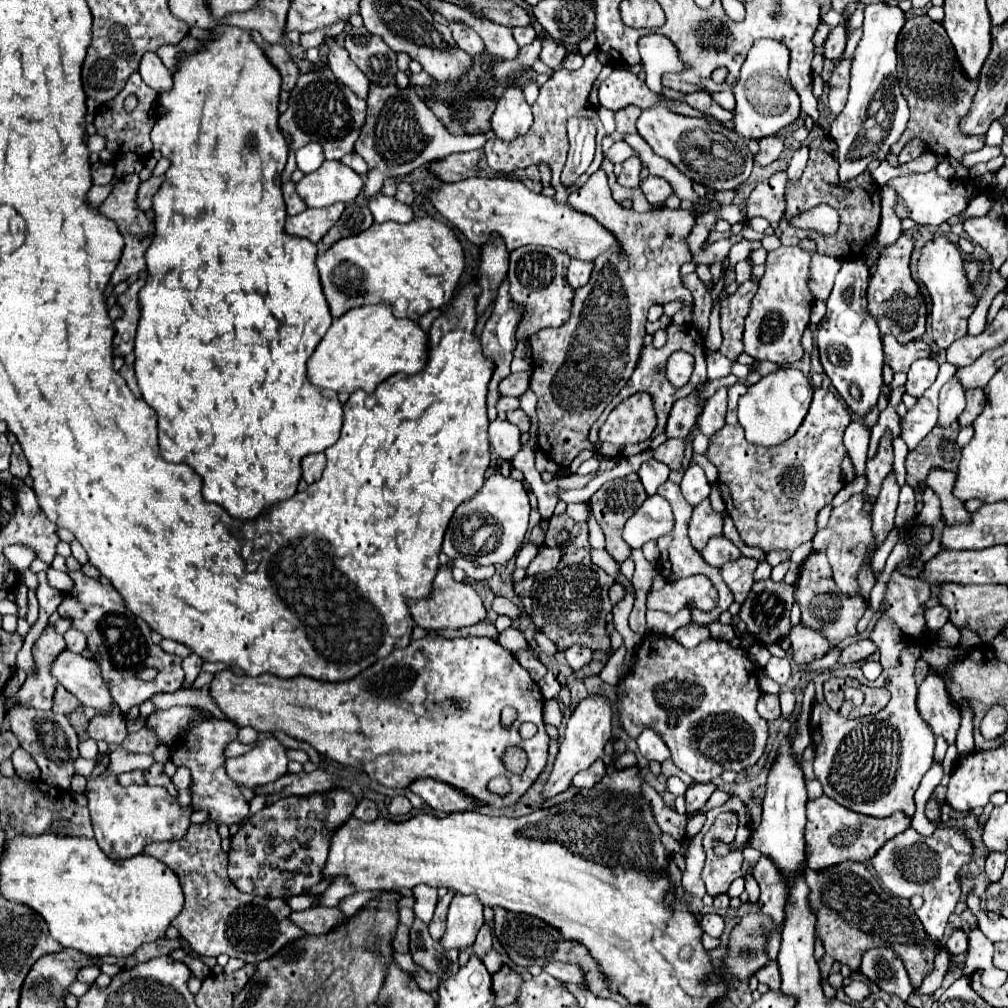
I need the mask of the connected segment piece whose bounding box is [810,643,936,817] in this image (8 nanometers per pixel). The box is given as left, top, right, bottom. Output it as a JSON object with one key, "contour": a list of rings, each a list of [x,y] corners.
{"contour":[[[906,643],[900,654],[900,665],[898,665],[896,669],[884,669],[882,675],[880,675],[880,679],[876,679],[874,683],[870,683],[870,685],[874,685],[874,687],[884,685],[886,689],[890,689],[890,691],[892,691],[890,703],[884,707],[884,711],[880,711],[880,713],[876,713],[876,715],[864,715],[864,717],[858,717],[858,719],[846,719],[846,717],[838,715],[838,713],[832,711],[832,709],[828,707],[828,703],[824,701],[822,683],[832,675],[830,671],[822,671],[822,673],[818,673],[818,675],[814,677],[814,681],[816,681],[816,699],[814,699],[812,713],[810,713],[810,737],[812,737],[812,747],[814,747],[814,753],[816,753],[816,757],[814,757],[814,775],[816,775],[816,779],[822,783],[826,797],[834,799],[836,803],[840,803],[840,805],[844,805],[844,807],[848,807],[848,809],[852,809],[852,811],[856,811],[856,813],[864,813],[864,815],[872,815],[872,817],[888,817],[888,815],[892,815],[894,811],[904,811],[904,813],[910,815],[910,817],[914,815],[914,793],[916,793],[916,789],[918,789],[918,785],[920,785],[924,773],[926,773],[926,771],[930,769],[930,765],[932,765],[934,741],[936,741],[936,737],[932,735],[932,729],[928,727],[928,723],[924,723],[924,719],[920,719],[920,711],[916,711],[916,699],[914,699],[914,697],[918,695],[918,687],[916,687],[916,681],[914,681],[914,670],[915,664],[920,658],[921,647],[916,644],[913,645],[913,643]]]}

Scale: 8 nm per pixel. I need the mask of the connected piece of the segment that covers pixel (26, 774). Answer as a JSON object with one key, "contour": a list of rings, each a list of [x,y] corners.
{"contour":[[[22,747],[16,749],[16,753],[12,753],[12,763],[14,763],[18,777],[34,779],[34,781],[40,779],[40,767],[36,767],[36,761]]]}

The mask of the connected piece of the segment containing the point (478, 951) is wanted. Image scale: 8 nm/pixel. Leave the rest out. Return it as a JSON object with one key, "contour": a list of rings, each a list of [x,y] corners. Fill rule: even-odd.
{"contour":[[[484,923],[478,931],[478,937],[476,937],[476,943],[474,943],[474,955],[478,955],[480,959],[486,955],[486,951],[492,947],[494,943],[494,935],[492,935],[492,925]]]}

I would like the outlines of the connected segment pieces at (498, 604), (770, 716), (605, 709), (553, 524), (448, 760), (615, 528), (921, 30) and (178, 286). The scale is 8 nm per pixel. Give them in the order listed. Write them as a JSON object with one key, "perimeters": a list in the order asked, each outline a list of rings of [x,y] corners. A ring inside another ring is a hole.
{"perimeters":[[[[494,597],[492,601],[492,609],[498,613],[498,615],[510,615],[510,619],[516,619],[520,615],[518,607],[512,605],[506,597]]],[[[762,693],[758,699],[758,713],[766,719],[766,721],[774,721],[780,717],[780,703],[778,703],[778,695],[772,693]]],[[[588,695],[586,699],[582,699],[576,705],[576,709],[566,725],[564,741],[560,745],[560,753],[556,757],[554,769],[552,769],[550,779],[544,787],[544,797],[554,797],[554,795],[562,793],[572,783],[572,777],[578,771],[590,767],[592,761],[596,761],[598,757],[604,755],[602,749],[604,749],[606,741],[612,739],[612,725],[610,723],[612,723],[612,705],[604,695]]],[[[566,513],[558,517],[550,517],[550,529],[546,533],[544,543],[550,547],[558,547],[562,551],[560,563],[542,575],[526,577],[524,581],[516,583],[514,589],[532,617],[538,631],[544,631],[556,643],[558,651],[566,651],[568,647],[582,643],[592,651],[610,653],[610,635],[606,633],[606,615],[612,611],[608,589],[612,587],[614,579],[604,573],[602,567],[594,565],[590,559],[590,543],[588,543],[588,527],[586,523],[578,523],[570,519]],[[568,531],[568,543],[556,545],[556,535]]],[[[426,635],[424,639],[412,641],[406,649],[394,649],[386,659],[380,659],[374,667],[354,677],[348,683],[322,683],[310,677],[280,679],[270,673],[260,677],[236,675],[230,669],[214,673],[210,683],[210,695],[216,705],[226,715],[228,721],[238,727],[254,727],[256,731],[282,731],[294,739],[310,743],[320,755],[334,759],[338,763],[362,769],[372,781],[384,787],[408,787],[416,779],[436,779],[462,789],[464,793],[476,797],[484,805],[508,807],[514,805],[524,791],[532,787],[538,775],[546,767],[548,741],[542,707],[544,697],[538,685],[530,679],[528,671],[516,661],[512,653],[502,649],[496,641],[486,637],[466,637],[466,639],[444,639],[440,635]],[[504,707],[514,707],[518,719],[510,727],[502,727],[500,711]],[[532,721],[538,733],[524,741],[518,733],[520,725]],[[510,747],[522,747],[528,755],[528,765],[522,775],[516,775],[504,767],[504,751]],[[504,775],[510,781],[512,791],[508,795],[498,795],[502,799],[484,799],[484,795],[496,795],[488,791],[488,781]]],[[[630,473],[622,479],[612,479],[612,481],[606,481],[594,495],[592,495],[592,513],[598,521],[598,525],[602,527],[604,535],[606,535],[606,551],[618,561],[622,563],[630,553],[632,549],[624,543],[622,539],[622,529],[624,529],[624,523],[640,509],[640,505],[644,503],[646,499],[646,491],[644,491],[644,485],[640,483],[640,477],[636,473]]],[[[926,15],[908,19],[900,31],[896,49],[900,59],[900,89],[910,107],[910,121],[900,141],[894,143],[890,151],[898,155],[906,143],[920,139],[924,141],[926,151],[934,155],[950,155],[956,161],[962,161],[964,153],[982,149],[986,145],[984,135],[972,137],[958,129],[960,119],[968,113],[968,107],[972,107],[976,79],[968,79],[964,71],[960,71],[960,63],[956,63],[956,51],[952,51],[946,29]]],[[[216,25],[210,31],[212,37],[200,41],[202,49],[186,55],[176,65],[176,71],[172,73],[172,89],[158,93],[158,103],[166,109],[166,113],[156,119],[150,139],[154,149],[160,151],[162,157],[170,159],[170,167],[164,173],[160,191],[152,199],[156,237],[146,251],[148,277],[138,295],[140,323],[136,331],[134,371],[144,401],[158,413],[158,445],[162,457],[174,463],[190,463],[204,479],[202,495],[206,501],[222,505],[236,519],[254,519],[264,511],[264,507],[284,501],[296,493],[296,485],[302,477],[300,459],[304,455],[324,451],[338,441],[342,427],[342,405],[338,401],[338,393],[312,385],[306,375],[306,361],[324,333],[330,329],[332,315],[328,311],[316,271],[314,259],[318,255],[318,247],[308,239],[300,239],[284,231],[288,213],[284,211],[284,197],[280,191],[280,171],[288,159],[288,145],[278,129],[278,103],[282,89],[280,73],[272,67],[272,63],[268,63],[268,59],[264,59],[264,51],[260,51],[260,47],[252,41],[252,31],[232,25]]]]}

